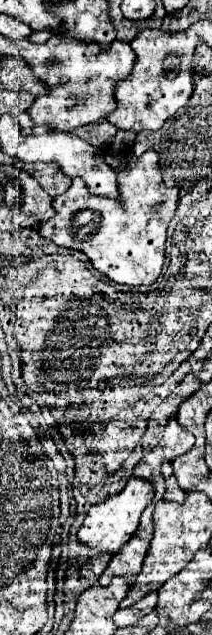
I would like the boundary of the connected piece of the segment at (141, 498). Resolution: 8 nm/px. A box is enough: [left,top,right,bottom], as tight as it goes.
[77,476,155,554]

